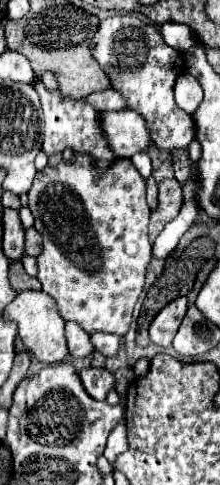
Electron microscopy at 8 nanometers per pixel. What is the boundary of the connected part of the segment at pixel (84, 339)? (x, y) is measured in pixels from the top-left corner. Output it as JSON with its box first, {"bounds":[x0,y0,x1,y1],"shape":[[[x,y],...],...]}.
{"bounds":[65,323,95,357],"shape":[[[65,323],[65,337],[67,337],[67,345],[69,345],[69,353],[73,357],[87,357],[95,351],[95,347],[91,345],[91,339],[89,335],[79,327],[79,325],[73,325],[73,323]]]}

